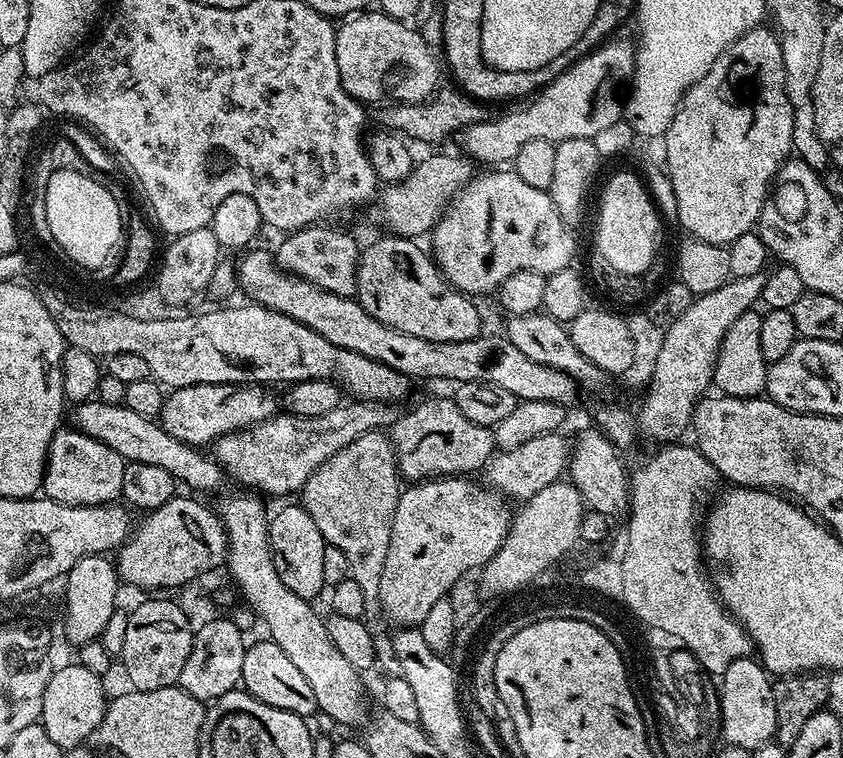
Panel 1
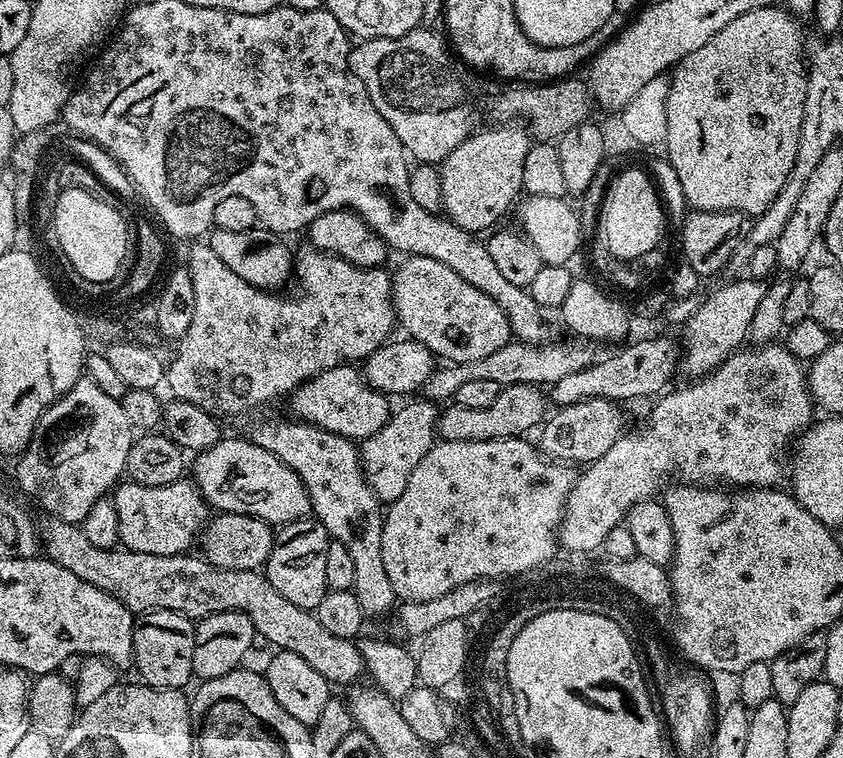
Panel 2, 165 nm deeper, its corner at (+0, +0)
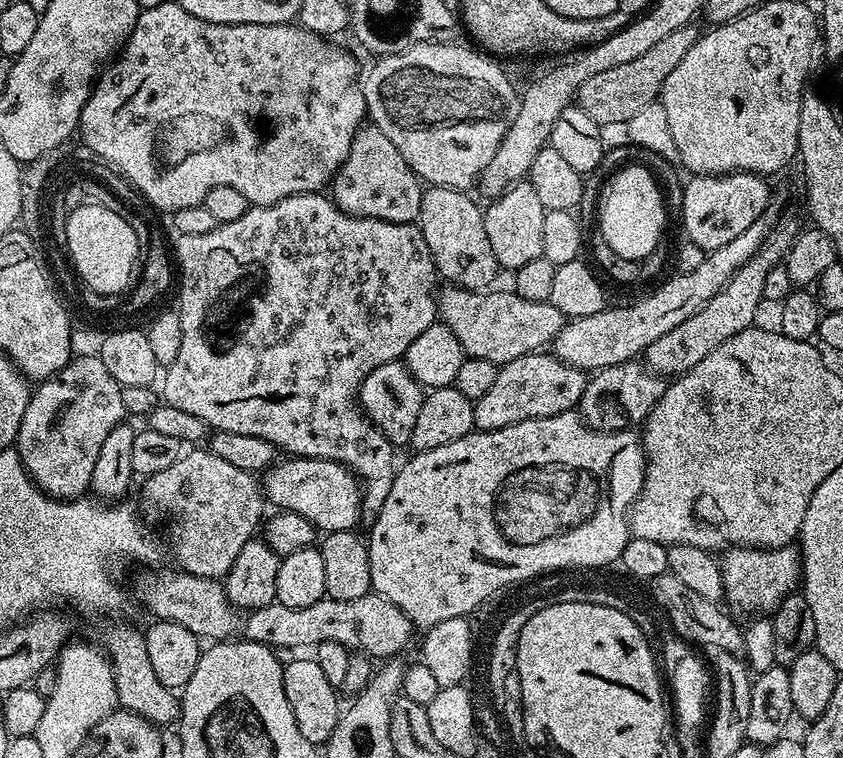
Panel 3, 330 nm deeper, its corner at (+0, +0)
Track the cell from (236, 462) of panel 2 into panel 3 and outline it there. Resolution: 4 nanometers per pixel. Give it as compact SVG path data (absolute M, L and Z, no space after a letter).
M309 456L284 459L273 464L262 476L262 491L269 505L276 504L272 506L286 512L302 514L317 530L324 534L351 532L357 527L356 523L361 523L360 494L362 489L355 472L351 472L347 466L339 464L336 460L323 460L322 458L310 458Z

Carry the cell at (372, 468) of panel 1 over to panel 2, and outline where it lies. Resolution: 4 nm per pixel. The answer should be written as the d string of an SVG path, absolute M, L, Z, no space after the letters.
M416 398L413 404L400 408L388 417L388 424L378 430L360 445L360 465L368 484L374 494L385 505L392 504L406 490L406 482L410 482L410 474L414 474L414 466L426 458L426 454L438 440L438 408L431 400Z

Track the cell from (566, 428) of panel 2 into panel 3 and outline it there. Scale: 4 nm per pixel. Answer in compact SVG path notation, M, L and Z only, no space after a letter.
M636 360L597 368L588 376L588 385L578 405L578 415L589 428L595 428L597 432L627 429L631 420L636 426L640 426L658 402L658 398L662 398L665 387L665 377L656 375L651 368Z

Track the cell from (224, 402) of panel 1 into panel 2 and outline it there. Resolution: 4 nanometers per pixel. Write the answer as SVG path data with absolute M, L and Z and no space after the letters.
M345 362L327 368L292 391L291 415L305 424L313 424L353 442L363 442L388 424L389 397L368 385L365 373L355 363Z

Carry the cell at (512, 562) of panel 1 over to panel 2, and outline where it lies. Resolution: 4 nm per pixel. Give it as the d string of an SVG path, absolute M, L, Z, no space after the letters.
M773 342L771 344L762 344L759 346L744 346L741 347L739 350L732 353L732 355L726 357L722 363L718 365L717 368L712 371L708 376L701 376L699 378L693 379L691 382L688 382L688 385L685 388L680 388L677 392L669 391L667 394L661 395L659 399L655 401L656 404L652 408L652 413L648 416L648 425L645 428L640 428L637 432L631 432L631 430L625 431L621 436L618 438L618 442L614 442L614 446L610 446L610 450L606 450L606 454L602 454L602 458L598 458L590 465L587 465L583 469L584 472L581 476L577 475L575 477L574 483L572 485L572 489L570 490L570 494L568 495L568 507L564 509L564 521L560 523L560 530L558 533L558 544L561 549L567 550L569 553L595 553L597 550L603 549L604 547L604 539L606 538L606 534L610 534L610 530L614 530L614 526L618 526L619 524L625 523L628 518L628 511L635 506L635 504L643 504L655 497L657 493L661 491L673 479L671 478L672 475L677 472L679 479L681 481L687 482L689 484L698 484L701 486L735 486L736 488L774 488L777 487L781 482L780 479L785 479L786 476L786 457L789 455L790 449L793 447L794 441L799 437L800 433L804 431L805 428L809 427L813 423L814 415L812 416L812 408L814 409L814 401L812 399L812 393L808 391L808 377L806 375L806 368L801 361L798 361L794 358L794 354L790 354L788 352L787 347L783 343L780 342Z

